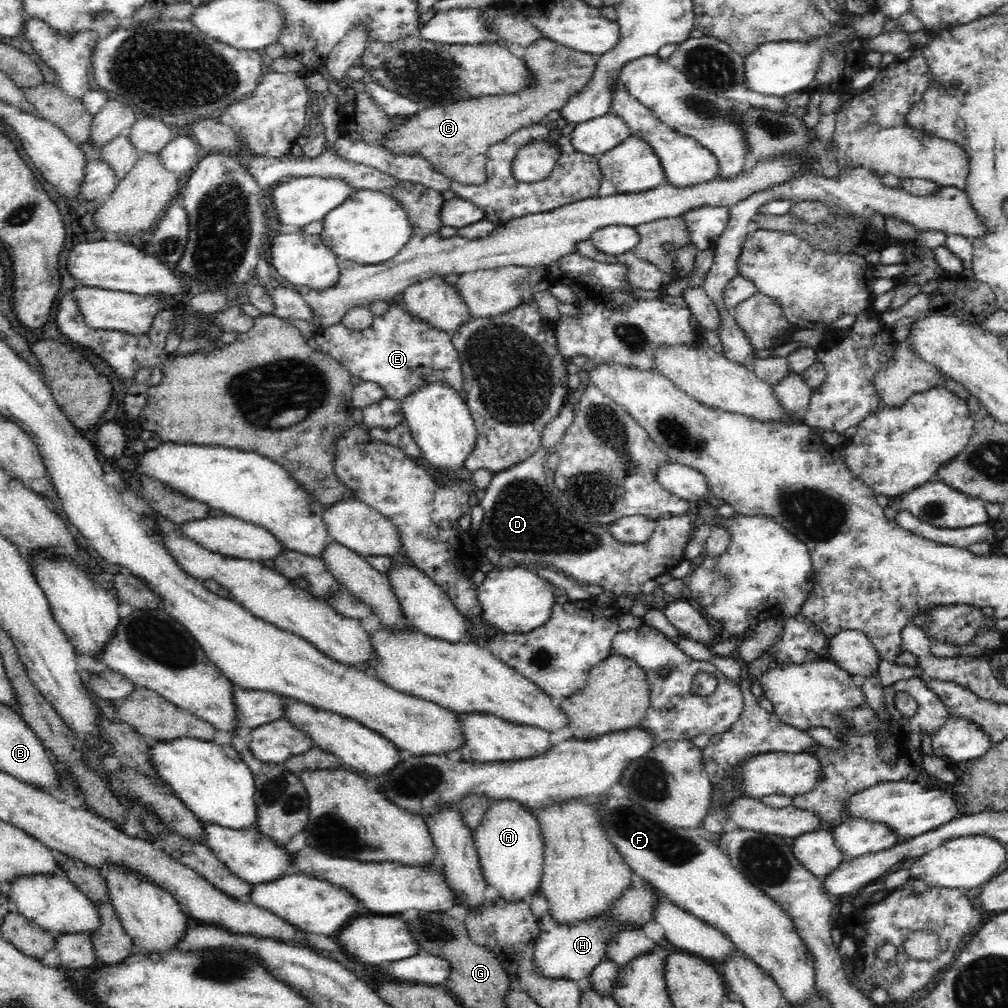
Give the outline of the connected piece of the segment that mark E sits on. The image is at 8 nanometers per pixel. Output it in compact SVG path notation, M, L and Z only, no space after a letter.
M400 300L390 301L386 312L373 315L368 328L352 331L340 322L317 329L314 339L318 350L341 363L352 377L380 384L387 397L393 400L401 401L420 385L434 379L442 379L464 394L462 362L451 334L406 311Z

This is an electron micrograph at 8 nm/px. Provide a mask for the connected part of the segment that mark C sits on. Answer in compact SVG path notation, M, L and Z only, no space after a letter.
M546 36L525 49L522 59L531 83L514 94L466 97L454 104L420 110L397 127L384 142L384 147L398 153L420 153L430 160L436 171L462 184L482 184L487 177L487 148L520 128L546 119L548 112L561 111L568 100L588 84L597 67L597 56L572 49Z

